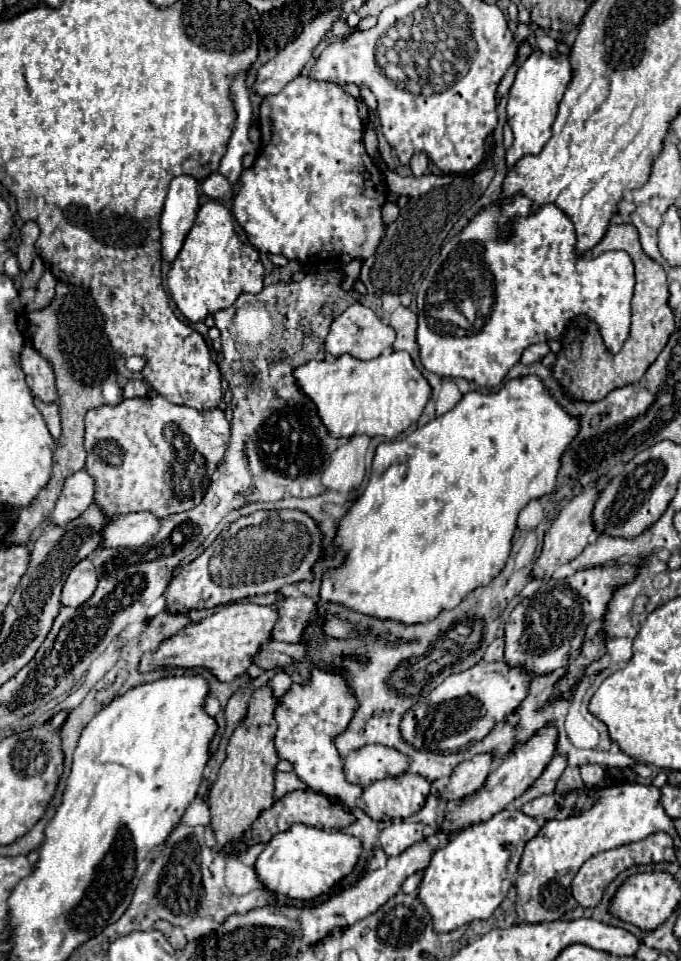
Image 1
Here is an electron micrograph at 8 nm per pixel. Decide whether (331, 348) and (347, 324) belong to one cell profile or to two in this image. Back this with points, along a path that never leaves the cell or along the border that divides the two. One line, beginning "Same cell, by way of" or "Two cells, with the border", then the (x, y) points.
Same cell, by way of (332, 346)

